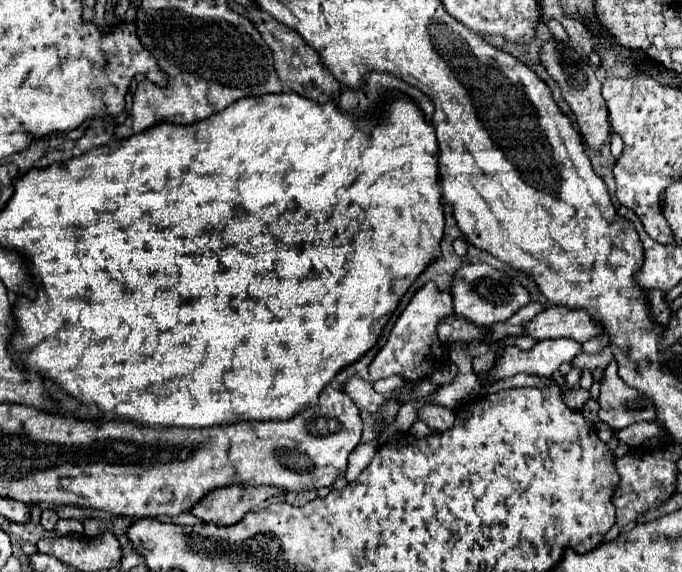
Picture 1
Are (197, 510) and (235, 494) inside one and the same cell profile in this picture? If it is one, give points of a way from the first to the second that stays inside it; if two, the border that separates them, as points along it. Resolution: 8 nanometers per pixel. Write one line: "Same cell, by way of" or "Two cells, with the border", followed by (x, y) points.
Same cell, by way of (217, 506)

